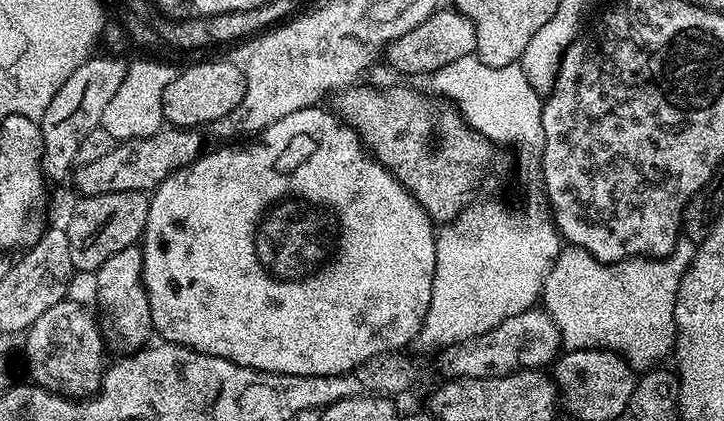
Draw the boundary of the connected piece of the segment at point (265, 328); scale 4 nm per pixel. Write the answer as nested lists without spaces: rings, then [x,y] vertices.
[[[313,106],[294,110],[294,114],[286,114],[286,118],[278,118],[270,127],[259,133],[258,138],[253,139],[245,148],[232,148],[236,146],[220,146],[217,152],[205,151],[199,160],[192,164],[187,164],[184,168],[179,168],[177,172],[172,172],[165,180],[155,188],[148,201],[148,221],[144,227],[142,237],[142,247],[144,250],[144,289],[148,295],[150,304],[151,327],[161,332],[163,339],[169,344],[181,344],[187,348],[192,348],[195,352],[205,352],[207,356],[217,356],[226,358],[238,366],[253,368],[259,372],[277,372],[278,374],[298,374],[299,376],[342,376],[346,372],[365,364],[367,360],[374,360],[378,356],[385,354],[396,354],[408,343],[415,341],[420,334],[420,327],[426,318],[426,310],[430,310],[430,290],[434,282],[434,266],[436,265],[436,233],[434,221],[425,212],[424,208],[415,200],[412,193],[404,185],[398,182],[398,178],[388,168],[383,168],[375,156],[364,147],[360,140],[360,135],[340,119],[339,115],[330,113],[324,106]]]

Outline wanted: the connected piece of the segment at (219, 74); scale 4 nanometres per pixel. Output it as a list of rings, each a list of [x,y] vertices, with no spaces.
[[[208,60],[205,64],[192,64],[185,72],[177,71],[170,86],[162,94],[164,119],[173,128],[199,129],[199,124],[211,126],[218,118],[230,114],[246,94],[244,69],[228,60]]]

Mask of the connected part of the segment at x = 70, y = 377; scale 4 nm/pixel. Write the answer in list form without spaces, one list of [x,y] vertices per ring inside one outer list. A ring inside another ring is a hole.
[[[65,298],[58,306],[50,306],[38,322],[27,330],[24,356],[28,359],[28,372],[39,388],[69,398],[87,398],[99,393],[104,380],[106,349],[95,315],[91,316],[78,301]]]

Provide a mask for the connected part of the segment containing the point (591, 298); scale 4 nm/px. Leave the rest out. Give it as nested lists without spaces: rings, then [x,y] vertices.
[[[683,238],[677,240],[674,250],[669,256],[663,258],[633,258],[630,260],[620,260],[616,264],[604,264],[601,260],[596,260],[590,253],[581,248],[571,246],[561,247],[558,258],[550,270],[550,274],[544,283],[542,293],[542,307],[548,313],[548,317],[554,321],[560,331],[560,342],[565,349],[574,348],[605,348],[607,352],[617,352],[623,356],[633,369],[651,370],[661,363],[664,355],[673,351],[676,343],[676,299],[678,298],[678,286],[684,277],[684,271],[692,265],[692,260],[696,257],[697,245],[691,244],[689,240]]]

